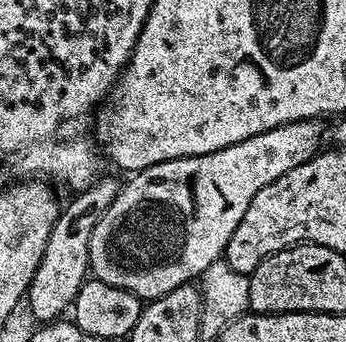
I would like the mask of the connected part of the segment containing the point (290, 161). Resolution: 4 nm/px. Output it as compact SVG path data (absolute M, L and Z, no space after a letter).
M321 119L297 120L283 128L244 138L244 142L236 142L212 154L160 162L133 173L127 179L130 181L119 187L112 206L104 210L100 222L96 222L96 230L92 230L90 272L93 279L108 282L108 286L120 286L120 290L136 294L143 302L160 299L181 284L197 281L212 262L223 259L228 242L236 226L240 226L240 218L244 218L244 210L248 210L252 198L256 198L264 186L288 174L288 170L318 155L323 147L322 136L324 140L322 124Z

